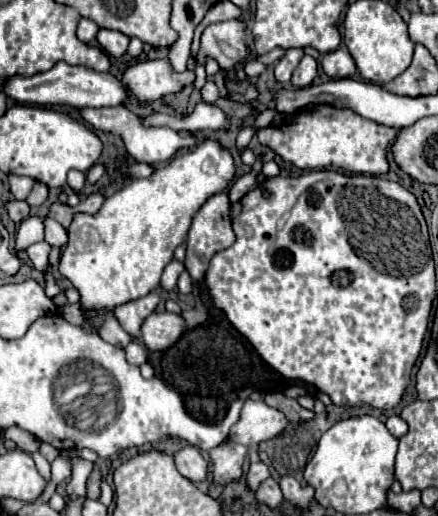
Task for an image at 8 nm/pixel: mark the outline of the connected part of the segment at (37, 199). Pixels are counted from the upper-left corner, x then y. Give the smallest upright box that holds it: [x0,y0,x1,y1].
[27,182,49,206]

